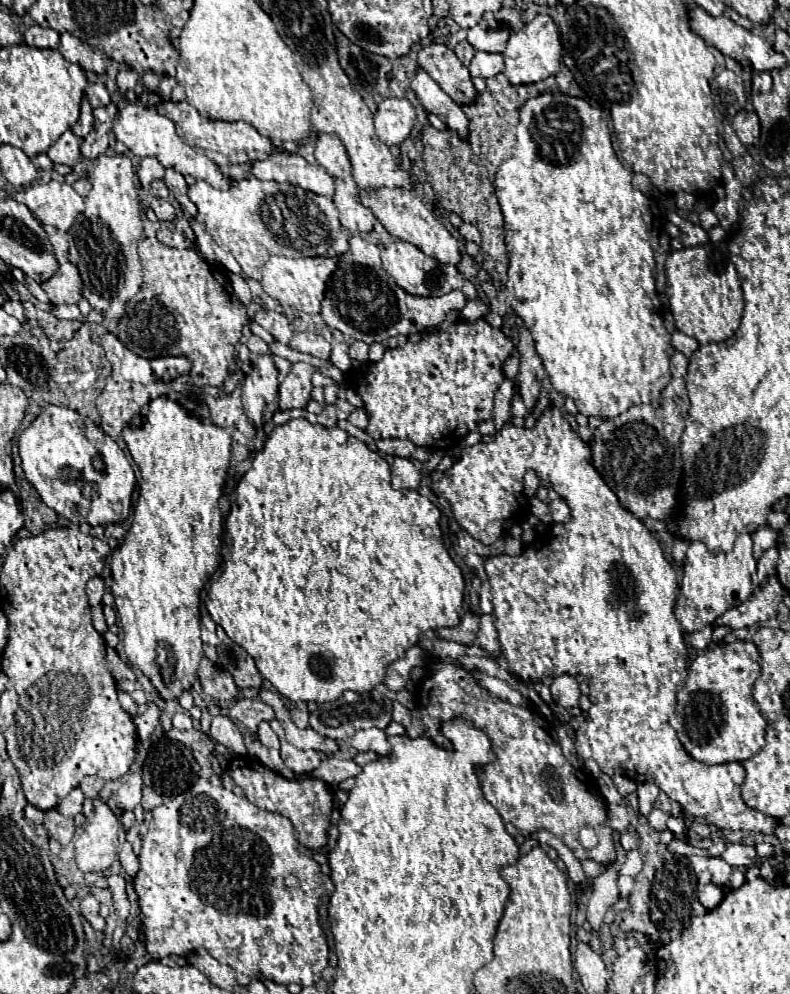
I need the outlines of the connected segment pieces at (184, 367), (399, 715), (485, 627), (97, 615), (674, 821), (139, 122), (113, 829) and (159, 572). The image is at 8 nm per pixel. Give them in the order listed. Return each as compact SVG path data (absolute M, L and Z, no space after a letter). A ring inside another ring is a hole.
M158 357L158 359L152 359L150 365L152 365L154 377L162 383L168 383L178 375L190 373L190 367L192 367L190 361L184 357Z
M394 701L394 713L392 713L392 717L394 717L394 721L396 721L396 723L404 725L406 729L410 727L410 721L412 721L410 711L408 711L404 705L400 705L398 701Z
M482 615L480 617L480 631L476 633L474 645L484 649L494 659L500 655L502 649L500 649L500 643L498 643L498 633L496 633L496 627L494 627L490 615Z
M102 605L92 607L92 625L94 625L94 629L96 629L100 635L106 633L106 623L104 623L104 615L102 615Z
M670 817L666 825L668 825L668 829L676 835L676 839L684 839L684 835L686 835L688 829L686 829L686 825L684 825L682 819L678 819L678 817Z
M128 103L120 113L118 113L118 119L114 123L114 135L118 141L122 141L134 155L138 157L156 157L164 167L170 167L170 169L176 169L178 173L182 175L192 175L194 179L202 179L202 181L208 181L212 187L216 189L228 189L228 185L232 183L230 177L224 175L222 167L218 167L212 159L208 159L204 153L196 151L194 147L186 145L176 129L174 129L174 123L160 115L158 111L154 109L148 109L144 105L134 105L134 103Z
M106 803L96 807L92 821L82 831L82 839L76 841L82 849L78 851L80 853L78 869L84 873L88 871L98 873L98 871L108 869L112 861L116 861L116 855L118 855L120 829L122 829L120 819L112 813L112 809ZM82 855L84 855L84 861L82 861Z
M158 397L150 401L146 423L140 429L126 427L122 437L132 459L140 467L142 485L134 507L132 527L126 533L124 543L112 553L112 595L124 633L122 645L128 661L150 679L164 701L174 701L182 695L184 683L186 689L192 687L198 663L204 657L200 641L200 591L221 564L220 537L224 531L224 517L218 499L228 473L230 435L222 427L204 425L200 419L192 417L184 405Z

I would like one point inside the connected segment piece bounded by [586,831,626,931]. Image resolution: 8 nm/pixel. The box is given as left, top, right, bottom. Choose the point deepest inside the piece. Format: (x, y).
(605, 893)

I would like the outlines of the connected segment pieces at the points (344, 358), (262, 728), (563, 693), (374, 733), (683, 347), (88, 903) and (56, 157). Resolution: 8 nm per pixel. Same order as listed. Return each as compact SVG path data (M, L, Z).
M334 343L332 345L332 355L330 361L334 367L340 371L348 371L352 367L352 361L348 361L348 345L346 343Z
M262 721L258 725L258 739L262 745L266 747L280 747L280 741L278 741L278 735L270 729L270 725L266 721Z
M572 675L556 677L552 681L552 685L550 685L550 693L552 693L554 703L564 707L564 709L576 707L578 699L580 699L580 689L578 689L578 683L576 683L576 679Z
M364 729L364 731L356 731L356 735L350 739L352 747L358 751L374 751L382 757L386 757L390 753L390 745L386 741L386 733L382 729Z
M674 331L674 333L672 333L672 347L674 347L676 351L684 353L686 357L690 357L690 355L698 349L698 341L696 341L694 337L688 337L688 335L680 333L680 331Z
M88 895L84 901L80 901L80 913L86 917L86 921L92 925L94 931L102 931L106 925L106 921L98 913L98 907L100 903L96 901L94 895Z
M66 131L64 135L60 135L60 139L48 149L48 157L54 161L54 163L64 163L64 165L74 165L82 153L80 153L80 139L72 133L72 131Z

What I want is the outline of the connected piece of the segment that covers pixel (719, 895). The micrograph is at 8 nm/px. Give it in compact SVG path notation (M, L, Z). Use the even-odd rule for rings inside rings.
M706 885L700 893L698 893L698 901L710 911L714 909L716 905L720 905L720 901L724 899L724 889L722 887L716 887L716 885Z

